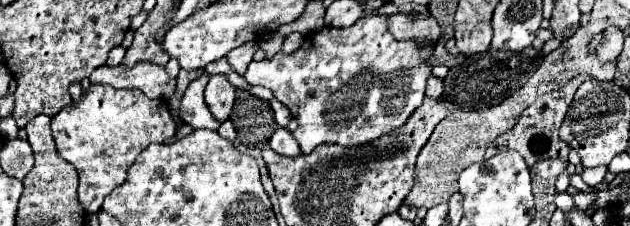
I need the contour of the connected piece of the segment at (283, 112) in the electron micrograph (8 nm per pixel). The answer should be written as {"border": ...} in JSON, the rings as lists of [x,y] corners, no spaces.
{"border":[[[272,101],[272,111],[274,111],[274,117],[276,117],[276,123],[280,125],[280,127],[286,127],[288,123],[290,123],[290,119],[292,119],[292,115],[290,115],[290,111],[288,111],[288,107],[284,105],[284,103],[280,103],[280,101]]]}

